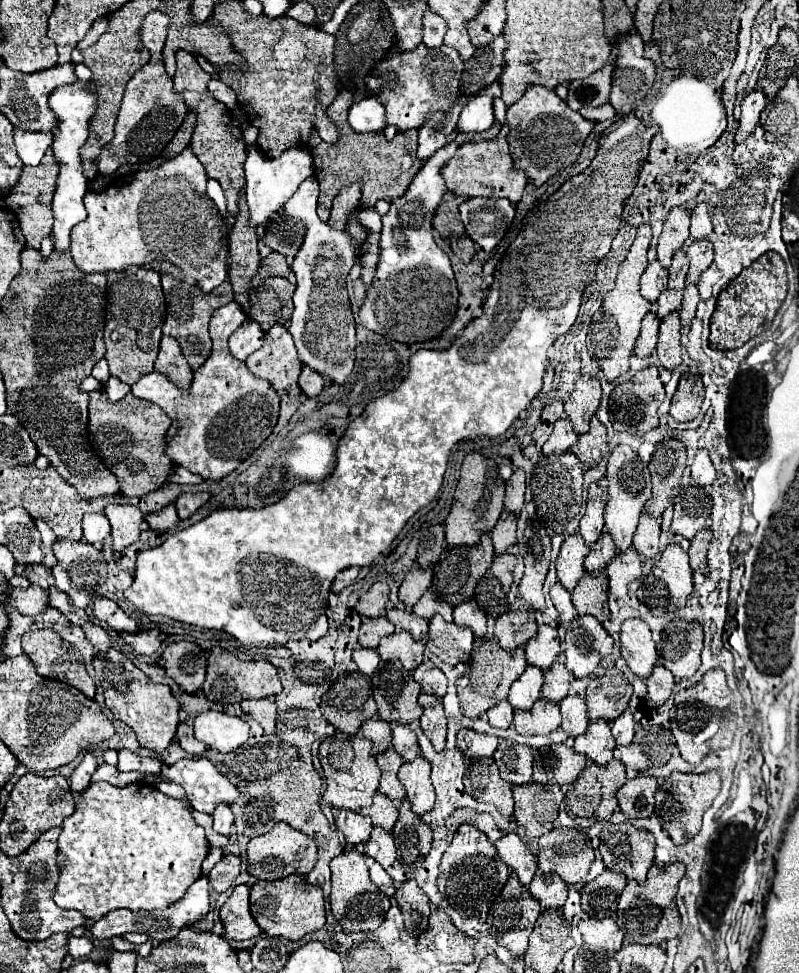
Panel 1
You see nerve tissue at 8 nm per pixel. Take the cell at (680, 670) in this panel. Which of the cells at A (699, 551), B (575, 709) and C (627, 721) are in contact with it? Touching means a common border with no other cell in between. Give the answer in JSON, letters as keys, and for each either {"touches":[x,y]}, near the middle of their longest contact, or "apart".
{"A":"apart","B":"apart","C":"apart"}

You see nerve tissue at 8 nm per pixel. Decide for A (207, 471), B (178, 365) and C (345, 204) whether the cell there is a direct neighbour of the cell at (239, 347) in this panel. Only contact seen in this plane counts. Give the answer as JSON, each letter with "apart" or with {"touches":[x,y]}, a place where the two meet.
{"A":{"touches":[233,336]},"B":"apart","C":"apart"}

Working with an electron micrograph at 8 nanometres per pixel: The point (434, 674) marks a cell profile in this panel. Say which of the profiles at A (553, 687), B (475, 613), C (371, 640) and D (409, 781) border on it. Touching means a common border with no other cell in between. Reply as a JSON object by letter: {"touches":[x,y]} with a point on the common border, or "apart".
{"A":"apart","B":"apart","C":"apart","D":"apart"}

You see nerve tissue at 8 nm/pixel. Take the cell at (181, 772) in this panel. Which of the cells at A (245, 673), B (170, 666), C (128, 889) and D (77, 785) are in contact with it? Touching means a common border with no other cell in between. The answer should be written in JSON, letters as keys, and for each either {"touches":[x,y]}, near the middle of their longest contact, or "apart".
{"A":"apart","B":"apart","C":{"touches":[190,802]},"D":"apart"}

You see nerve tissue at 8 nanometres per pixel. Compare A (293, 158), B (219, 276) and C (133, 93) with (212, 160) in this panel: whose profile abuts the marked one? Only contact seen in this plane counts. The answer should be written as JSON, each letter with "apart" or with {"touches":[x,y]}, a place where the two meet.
{"A":{"touches":[243,166]},"B":{"touches":[199,160]},"C":{"touches":[180,94]}}

